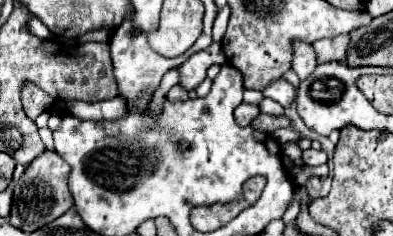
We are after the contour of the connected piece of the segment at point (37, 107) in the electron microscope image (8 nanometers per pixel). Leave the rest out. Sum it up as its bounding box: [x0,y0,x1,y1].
[22,84,54,120]

